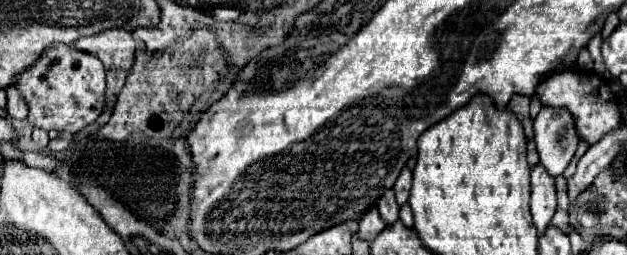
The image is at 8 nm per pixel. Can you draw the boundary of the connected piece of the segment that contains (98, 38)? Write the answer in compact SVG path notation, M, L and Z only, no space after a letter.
M122 28L104 30L100 34L80 38L74 46L82 52L88 52L100 58L100 62L106 68L106 80L108 80L106 100L112 102L114 96L122 90L126 82L126 74L130 72L130 66L134 64L136 44L132 34Z

